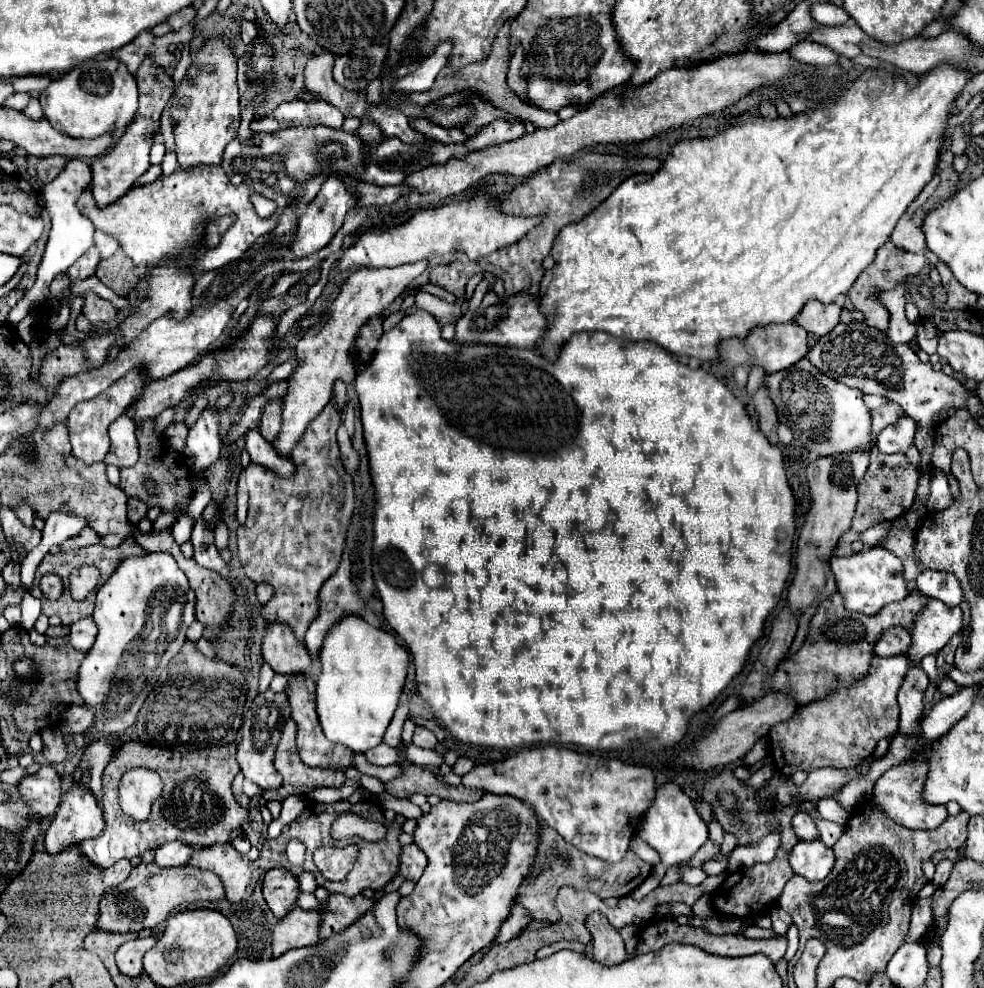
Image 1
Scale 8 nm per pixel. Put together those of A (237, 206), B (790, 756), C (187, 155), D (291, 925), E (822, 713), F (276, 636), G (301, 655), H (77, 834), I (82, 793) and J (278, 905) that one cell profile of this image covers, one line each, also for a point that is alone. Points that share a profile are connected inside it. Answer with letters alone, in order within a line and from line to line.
A
B E
C
D
F G
H I
J

